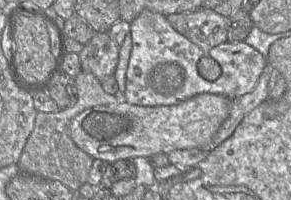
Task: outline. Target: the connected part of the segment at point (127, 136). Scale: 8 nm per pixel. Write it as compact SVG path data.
M198 94L185 101L170 106L138 106L124 100L115 104L100 105L88 108L76 115L69 124L69 135L79 149L93 159L101 159L113 164L120 159L149 157L156 153L166 155L177 149L203 149L208 146L230 112L232 100L215 94Z

